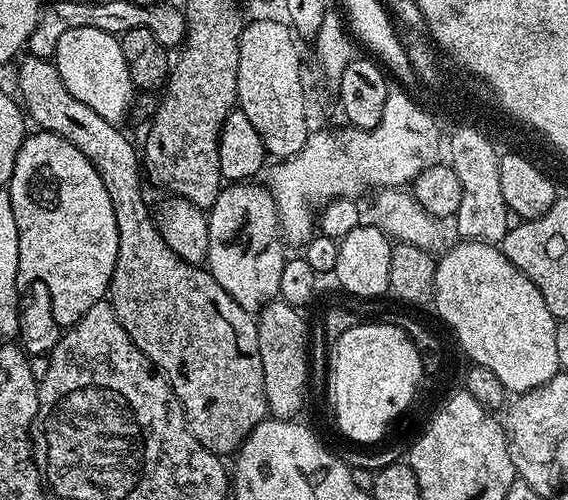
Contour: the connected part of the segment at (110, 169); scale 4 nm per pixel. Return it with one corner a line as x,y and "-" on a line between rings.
28,54
26,58
24,63
18,64
17,95
28,120
38,130
60,135
65,141
81,149
81,153
85,153
87,160
97,169
101,181
105,181
105,189
109,189
109,197
113,201
113,217
117,217
119,246
117,265
111,278
109,302
117,313
117,321
121,321
125,333
129,333
137,349
141,349
141,353
151,359
175,390
193,437
197,437
197,441
201,441
201,445
214,455
230,456
248,439
254,427
269,415
261,369
261,349
257,345
256,316
237,305
237,301
233,301
233,297
229,297
229,293
225,293
225,289
217,285
210,271
194,263
181,261
181,257
177,257
177,253
173,253
173,249
165,245
165,237
161,237
159,224
153,218
153,211
147,208
147,199
143,196
144,176
141,174
140,152
127,140
126,133
119,131
123,129
105,121
101,113
93,113
89,105
77,101
77,97
73,97
73,93
65,89
65,81
61,81
61,73
57,73
51,59
42,59
32,54

